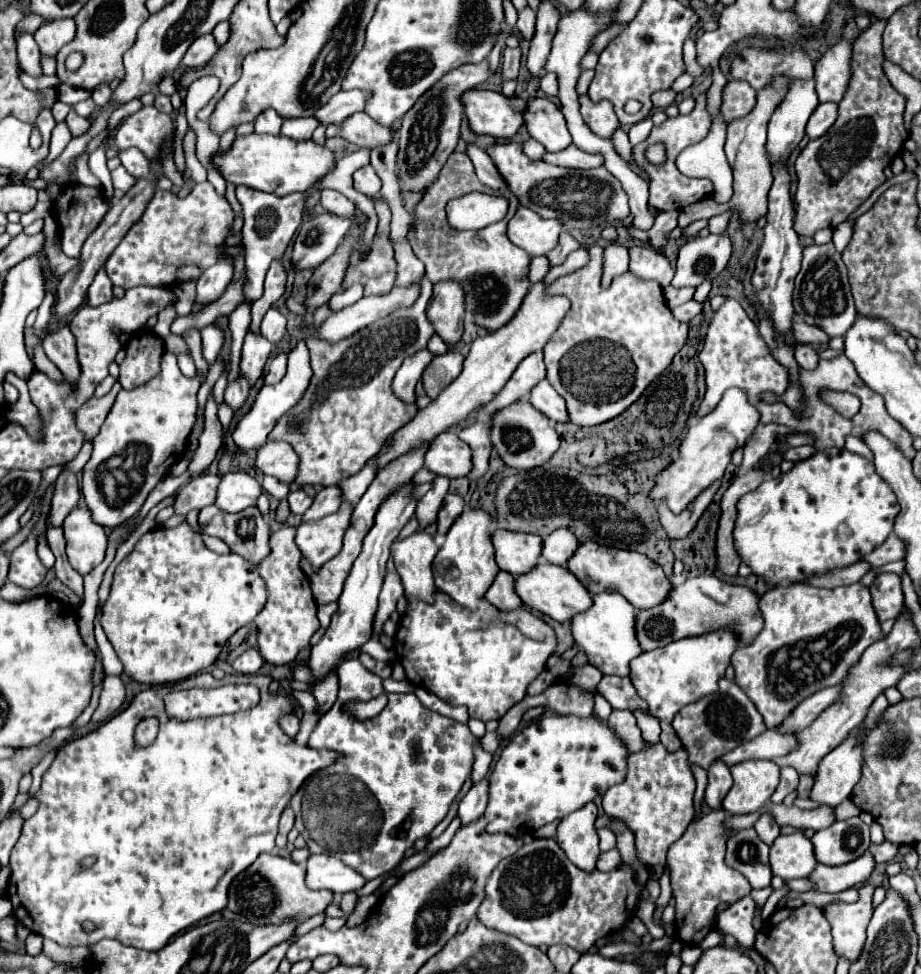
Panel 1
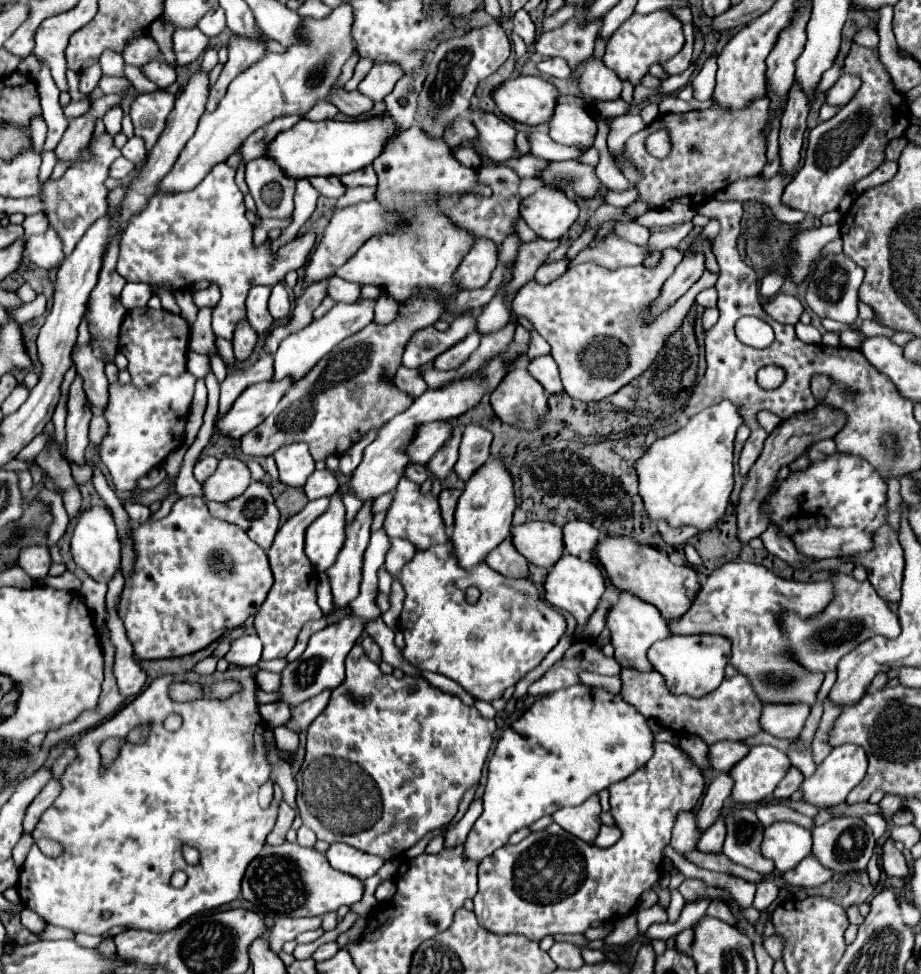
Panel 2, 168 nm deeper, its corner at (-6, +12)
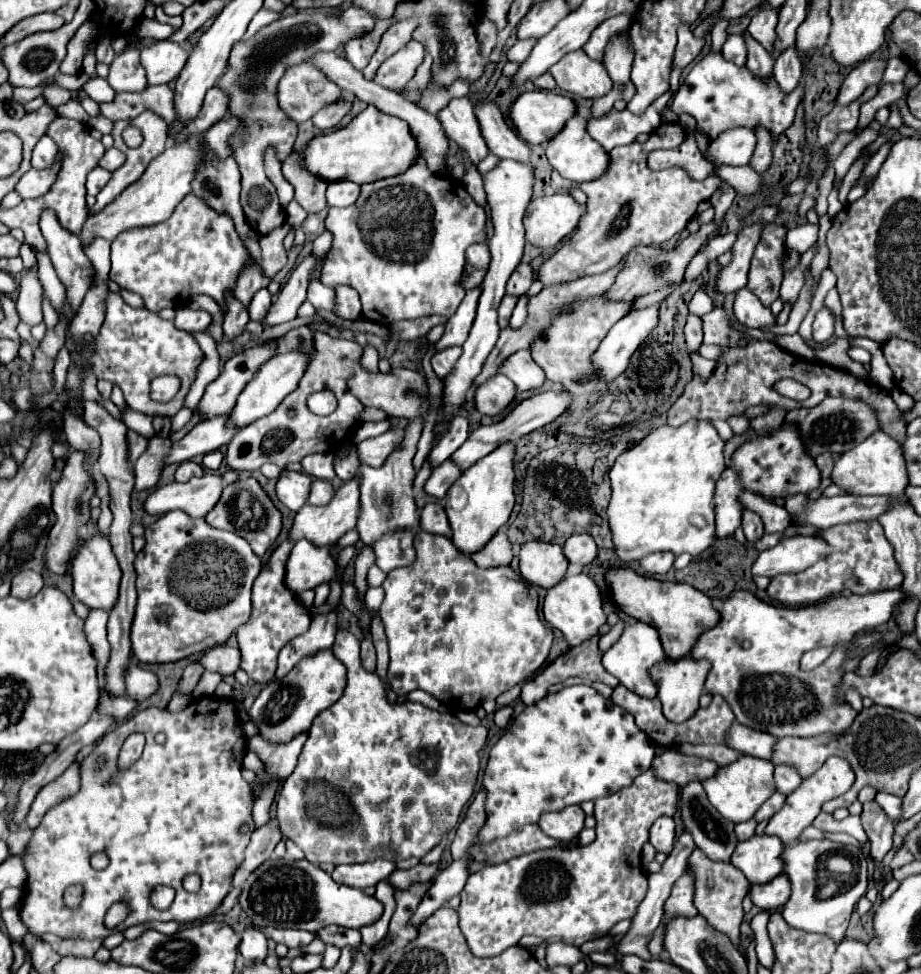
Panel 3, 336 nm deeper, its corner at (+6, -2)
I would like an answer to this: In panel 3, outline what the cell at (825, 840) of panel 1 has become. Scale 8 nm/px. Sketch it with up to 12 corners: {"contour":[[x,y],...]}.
{"contour":[[855,845],[783,849],[783,919],[841,943],[867,891]]}

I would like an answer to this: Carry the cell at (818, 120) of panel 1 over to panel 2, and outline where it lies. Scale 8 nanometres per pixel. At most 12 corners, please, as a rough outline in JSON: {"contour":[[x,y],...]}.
{"contour":[[841,75],[825,103],[843,107],[857,93],[861,79]]}

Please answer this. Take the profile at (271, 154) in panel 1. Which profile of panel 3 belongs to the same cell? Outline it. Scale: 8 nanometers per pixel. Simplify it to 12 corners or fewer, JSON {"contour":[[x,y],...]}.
{"contour":[[367,107],[301,153],[325,181],[407,171],[419,147],[403,119]]}

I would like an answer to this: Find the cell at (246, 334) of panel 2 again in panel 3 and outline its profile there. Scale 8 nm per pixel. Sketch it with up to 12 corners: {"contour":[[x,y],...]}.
{"contour":[[227,295],[225,339],[237,337],[249,321],[249,311]]}

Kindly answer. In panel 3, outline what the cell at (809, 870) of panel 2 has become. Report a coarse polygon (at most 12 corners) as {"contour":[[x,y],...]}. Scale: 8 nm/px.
{"contour":[[785,873],[751,885],[749,897],[761,911],[775,911],[791,895]]}

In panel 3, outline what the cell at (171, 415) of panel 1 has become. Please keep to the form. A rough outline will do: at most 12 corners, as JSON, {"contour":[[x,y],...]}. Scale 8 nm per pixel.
{"contour":[[129,431],[129,459],[135,463],[147,439]]}

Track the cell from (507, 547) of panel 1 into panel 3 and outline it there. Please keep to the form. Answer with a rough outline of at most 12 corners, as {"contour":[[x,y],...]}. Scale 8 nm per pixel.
{"contour":[[529,541],[519,551],[521,577],[543,589],[567,573],[555,543]]}

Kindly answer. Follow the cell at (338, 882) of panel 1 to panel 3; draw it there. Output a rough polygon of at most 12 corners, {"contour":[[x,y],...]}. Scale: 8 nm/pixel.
{"contour":[[375,859],[339,865],[331,877],[341,885],[365,889],[387,879],[395,863]]}

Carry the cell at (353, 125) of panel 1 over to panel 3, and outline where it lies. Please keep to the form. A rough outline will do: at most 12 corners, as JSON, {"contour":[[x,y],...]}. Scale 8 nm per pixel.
{"contour":[[311,63],[289,67],[279,105],[297,123],[343,91]]}

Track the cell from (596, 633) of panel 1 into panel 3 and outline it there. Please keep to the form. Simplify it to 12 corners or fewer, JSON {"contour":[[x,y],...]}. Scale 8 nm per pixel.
{"contour":[[637,621],[603,655],[629,691],[651,699],[651,667],[663,663],[659,633]]}

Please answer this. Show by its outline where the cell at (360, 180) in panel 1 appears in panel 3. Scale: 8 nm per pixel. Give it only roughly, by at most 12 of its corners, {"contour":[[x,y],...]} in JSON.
{"contour":[[351,181],[329,183],[327,205],[349,207],[359,197]]}

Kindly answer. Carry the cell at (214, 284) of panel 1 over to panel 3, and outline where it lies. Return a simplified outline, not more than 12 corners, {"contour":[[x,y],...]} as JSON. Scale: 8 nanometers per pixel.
{"contour":[[191,307],[177,309],[175,327],[187,333],[207,331],[211,315]]}

